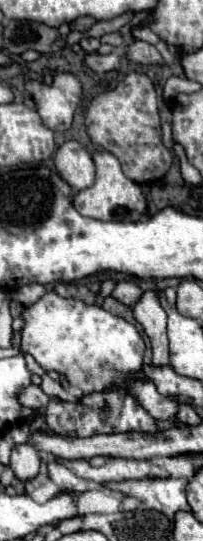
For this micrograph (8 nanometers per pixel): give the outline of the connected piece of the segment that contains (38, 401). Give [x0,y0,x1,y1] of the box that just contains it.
[19,385,49,409]

